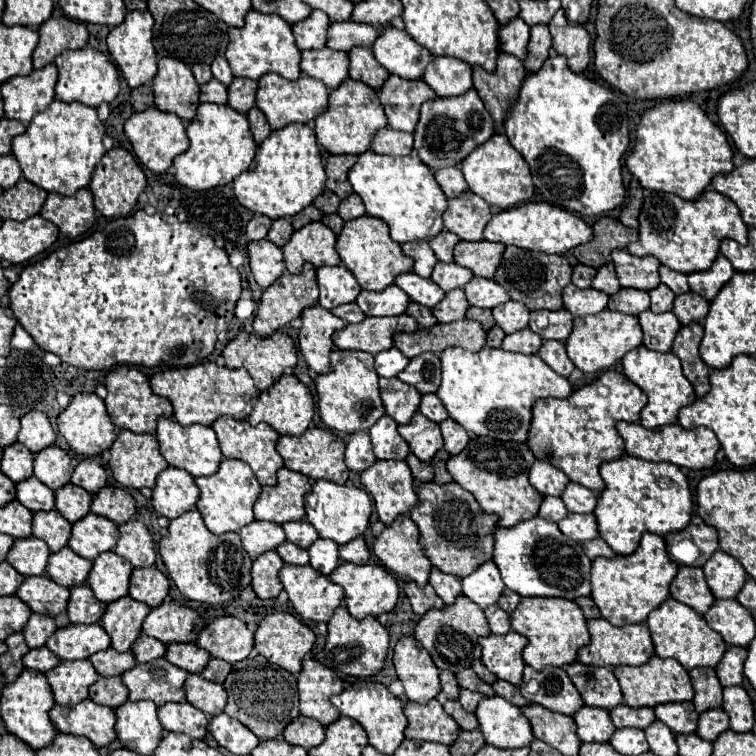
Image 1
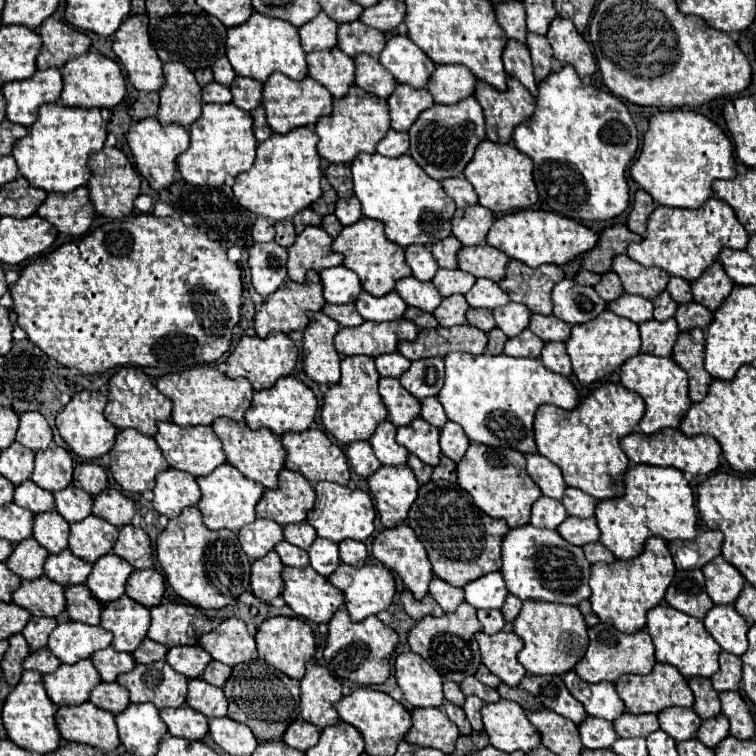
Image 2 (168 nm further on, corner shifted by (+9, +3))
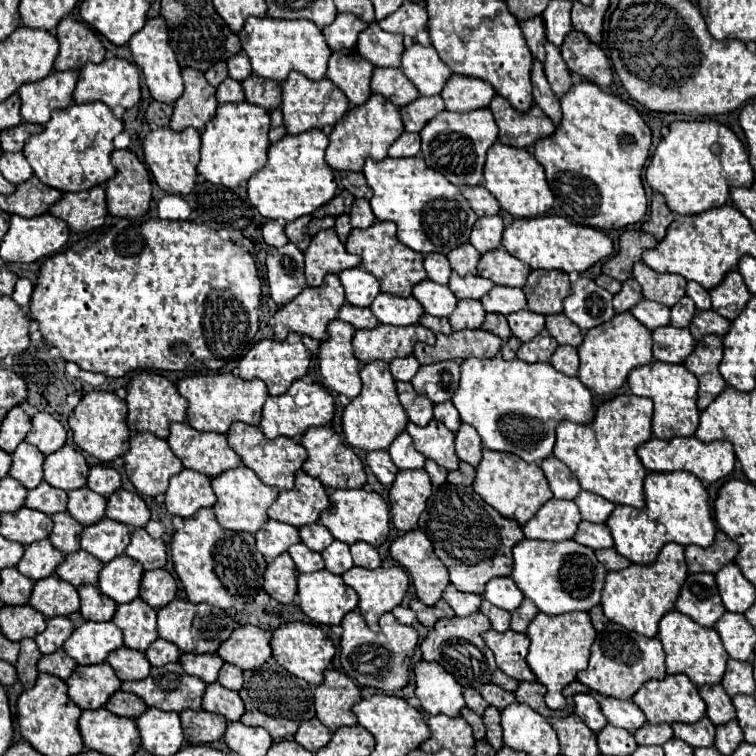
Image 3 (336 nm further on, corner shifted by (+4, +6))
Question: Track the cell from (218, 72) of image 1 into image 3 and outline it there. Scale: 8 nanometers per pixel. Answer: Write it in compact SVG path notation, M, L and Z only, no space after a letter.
M241 52L237 54L235 58L229 58L227 60L227 66L229 66L229 76L235 78L237 82L243 82L245 78L251 76L251 66L249 66L249 58Z

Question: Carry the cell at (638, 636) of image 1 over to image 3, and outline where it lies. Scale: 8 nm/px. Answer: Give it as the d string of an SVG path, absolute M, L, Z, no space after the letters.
M609 622L605 630L597 634L597 640L591 650L589 666L581 674L577 674L577 680L601 696L617 698L617 700L631 700L633 694L647 680L663 680L665 676L667 676L665 652L657 638L645 638L637 632L629 632L623 626Z

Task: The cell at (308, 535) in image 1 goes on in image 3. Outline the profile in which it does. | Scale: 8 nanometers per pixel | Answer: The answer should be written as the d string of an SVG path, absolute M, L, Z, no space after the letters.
M319 522L299 528L299 536L301 536L301 542L315 552L323 552L329 546L329 542L335 540L333 534Z

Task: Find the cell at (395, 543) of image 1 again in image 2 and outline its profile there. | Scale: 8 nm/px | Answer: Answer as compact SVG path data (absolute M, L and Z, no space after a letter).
M400 521L396 527L384 529L376 535L374 543L372 543L372 555L392 573L396 573L404 585L414 593L416 599L422 599L428 593L428 583L432 579L432 567L428 565L428 557L426 557L426 549L420 545L416 533L412 533L412 527L406 525L404 521Z

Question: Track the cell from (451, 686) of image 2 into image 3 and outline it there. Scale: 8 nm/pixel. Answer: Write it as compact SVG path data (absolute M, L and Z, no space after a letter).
M465 688L465 702L467 702L467 706L475 712L475 714L479 714L479 716L483 716L483 712L485 712L485 708L489 706L483 698L481 698L481 694L475 690L475 688Z

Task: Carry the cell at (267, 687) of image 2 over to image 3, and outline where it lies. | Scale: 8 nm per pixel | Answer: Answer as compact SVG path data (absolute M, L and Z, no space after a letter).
M273 658L261 666L261 670L247 670L243 672L245 686L241 688L239 696L245 702L245 716L241 722L245 726L261 726L265 728L275 740L293 738L299 724L305 720L311 720L315 716L313 706L313 686L295 678L285 668L281 668Z

